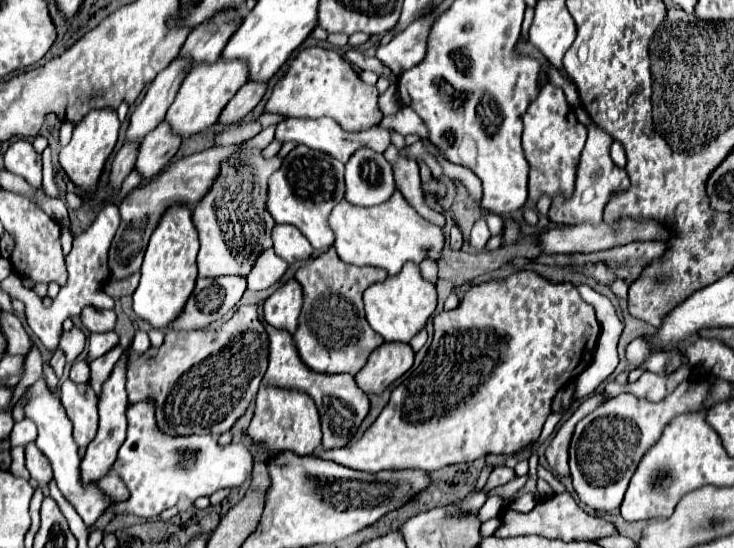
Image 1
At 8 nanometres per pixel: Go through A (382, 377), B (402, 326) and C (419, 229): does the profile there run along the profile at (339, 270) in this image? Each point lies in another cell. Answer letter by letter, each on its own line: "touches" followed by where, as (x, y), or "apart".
A: touches (368, 358)
B: touches (364, 310)
C: touches (355, 264)

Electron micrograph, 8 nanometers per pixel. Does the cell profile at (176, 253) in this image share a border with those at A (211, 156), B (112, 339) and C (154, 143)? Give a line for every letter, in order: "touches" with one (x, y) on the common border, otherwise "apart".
A: touches (155, 227)
B: apart
C: apart

